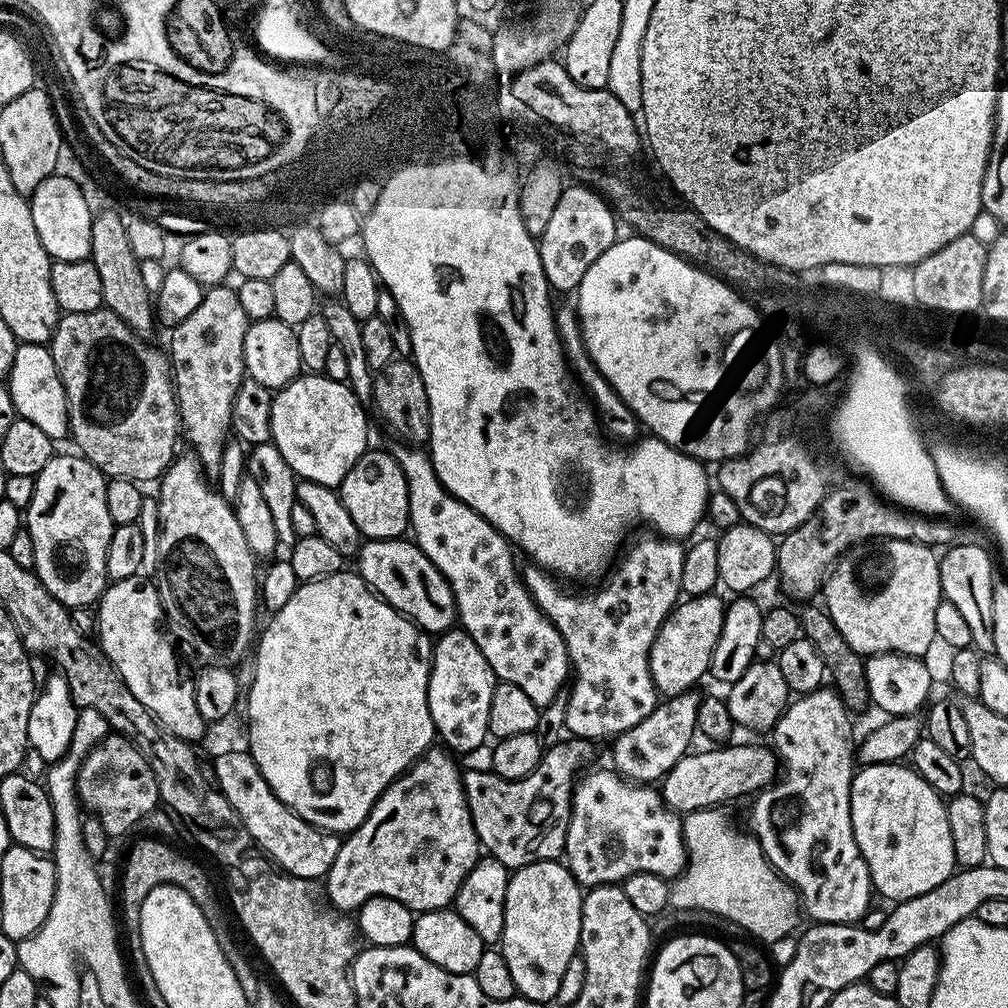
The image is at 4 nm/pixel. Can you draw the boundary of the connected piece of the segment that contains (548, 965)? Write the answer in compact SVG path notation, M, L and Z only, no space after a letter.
M559 859L534 862L530 866L515 869L509 875L504 929L498 941L498 950L506 958L506 966L510 966L517 993L525 1000L555 1001L558 985L562 983L562 974L566 974L566 965L570 963L570 958L578 954L583 905L581 885L576 883L572 871Z

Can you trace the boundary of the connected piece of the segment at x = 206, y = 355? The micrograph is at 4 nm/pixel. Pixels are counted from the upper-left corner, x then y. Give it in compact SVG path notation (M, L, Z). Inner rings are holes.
M227 283L217 284L209 287L204 293L202 302L198 302L194 314L190 314L190 318L183 320L181 324L175 325L171 329L172 332L172 352L170 351L170 367L172 369L172 382L176 386L176 405L180 411L180 427L182 429L183 439L188 439L191 451L200 462L200 467L204 469L209 477L214 478L218 474L218 468L222 466L222 450L228 444L230 433L232 430L232 411L234 410L234 394L238 394L238 386L242 386L242 382L246 378L244 371L244 343L246 342L246 330L249 326L249 318L246 310L242 310L242 302L238 302L238 294L235 287L229 286Z

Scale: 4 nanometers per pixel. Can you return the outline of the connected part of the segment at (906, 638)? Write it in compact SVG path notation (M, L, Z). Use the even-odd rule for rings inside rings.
M881 540L875 546L849 551L837 560L822 589L823 607L834 626L838 626L842 638L850 642L855 652L865 658L876 656L880 652L927 657L932 644L937 643L934 614L942 599L940 562L937 553L932 553L930 549L928 544L920 544L917 540Z

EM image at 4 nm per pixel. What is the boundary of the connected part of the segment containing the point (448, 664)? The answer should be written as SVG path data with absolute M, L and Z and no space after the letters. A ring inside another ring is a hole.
M456 626L435 637L432 645L432 669L428 675L430 718L436 727L437 737L441 741L444 739L443 743L453 753L472 752L475 748L483 746L484 739L489 739L490 698L494 698L497 683L495 674L490 670L490 662L486 662L486 654L482 654L482 650L478 650L474 638L470 638L470 634L465 632L463 628Z

